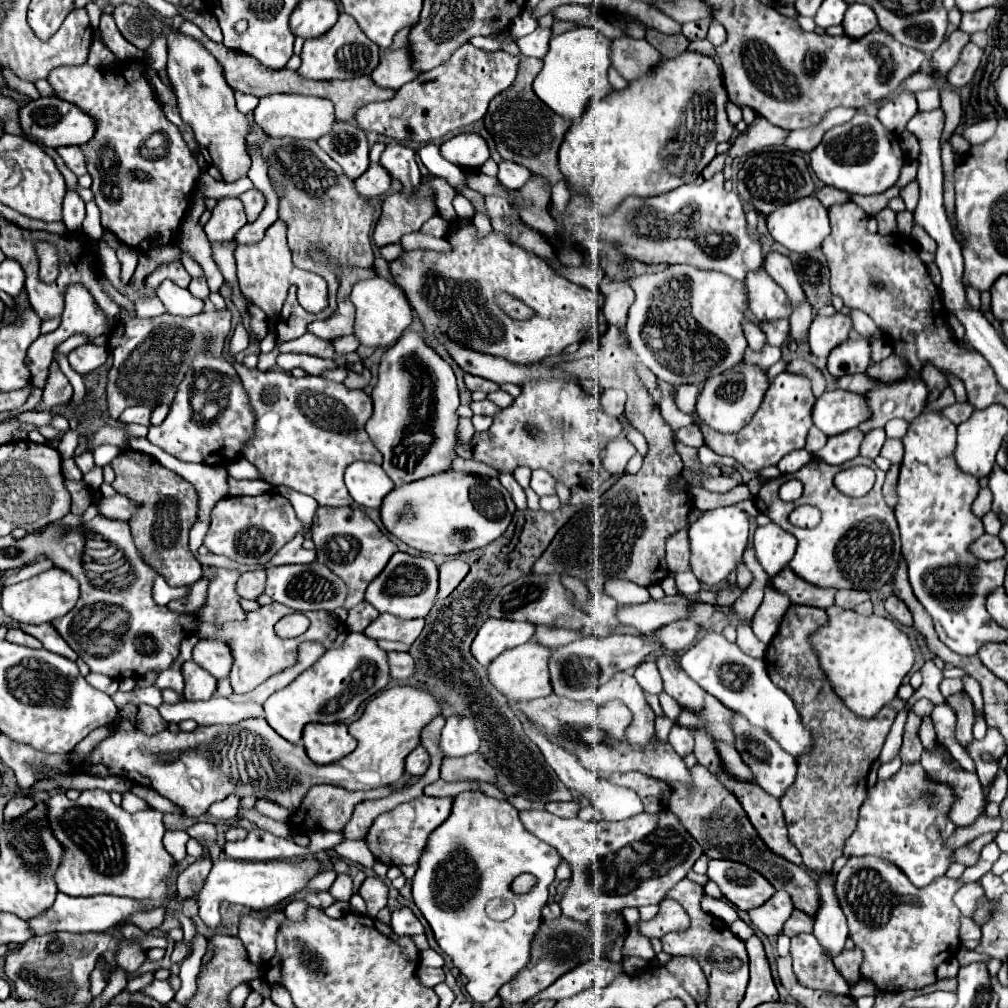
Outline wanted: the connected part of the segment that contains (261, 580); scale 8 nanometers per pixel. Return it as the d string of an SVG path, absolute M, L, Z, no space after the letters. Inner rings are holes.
M254 570L240 576L236 592L240 592L240 596L246 600L256 600L260 594L264 594L264 588L266 588L266 572Z

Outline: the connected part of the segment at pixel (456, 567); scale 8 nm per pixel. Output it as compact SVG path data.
M450 558L444 564L440 564L438 570L440 570L440 590L438 590L438 598L446 598L464 580L464 576L468 574L470 568L468 568L468 564L464 560Z

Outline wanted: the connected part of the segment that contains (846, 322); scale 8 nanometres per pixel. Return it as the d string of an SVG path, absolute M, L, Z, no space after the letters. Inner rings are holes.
M836 312L830 318L818 316L810 326L810 350L818 358L828 358L832 348L836 348L840 342L848 338L848 332L852 328L850 316Z

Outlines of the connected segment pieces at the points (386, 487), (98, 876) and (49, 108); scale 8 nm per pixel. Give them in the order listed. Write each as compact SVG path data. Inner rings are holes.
M354 462L344 474L346 486L354 502L362 508L380 508L384 496L394 488L382 466L372 462Z
M86 790L80 794L78 800L68 800L64 792L58 792L48 802L48 818L50 826L66 848L66 856L62 866L56 872L56 884L62 894L68 896L98 896L98 894L114 894L114 896L128 896L136 900L152 900L154 906L164 906L168 900L168 884L172 882L178 862L170 858L162 844L164 828L164 814L160 810L148 808L136 814L128 814L120 806L114 806L110 794L104 790Z
M56 96L30 100L24 108L20 108L20 126L26 134L38 138L44 146L60 148L60 146L82 146L94 136L94 118L82 112L78 106L68 104Z

